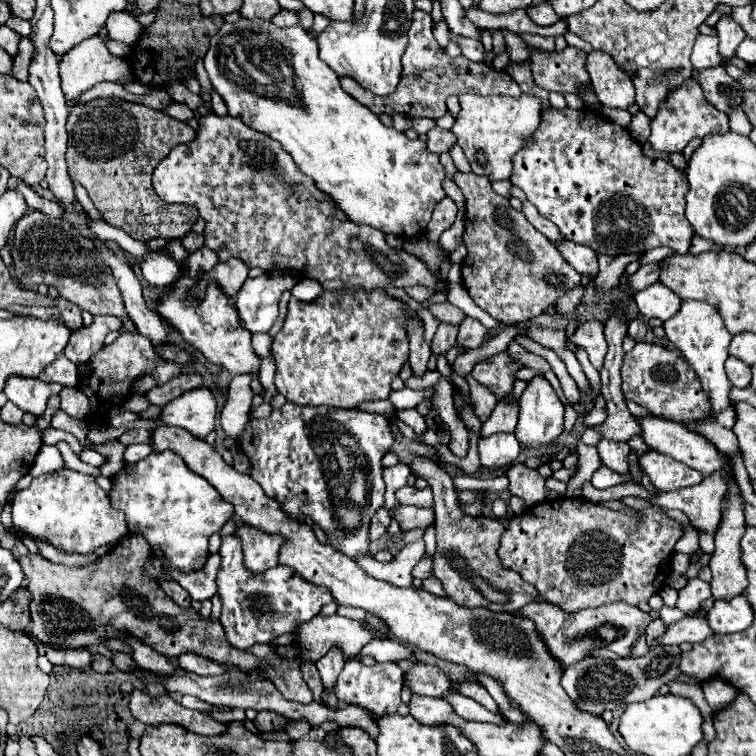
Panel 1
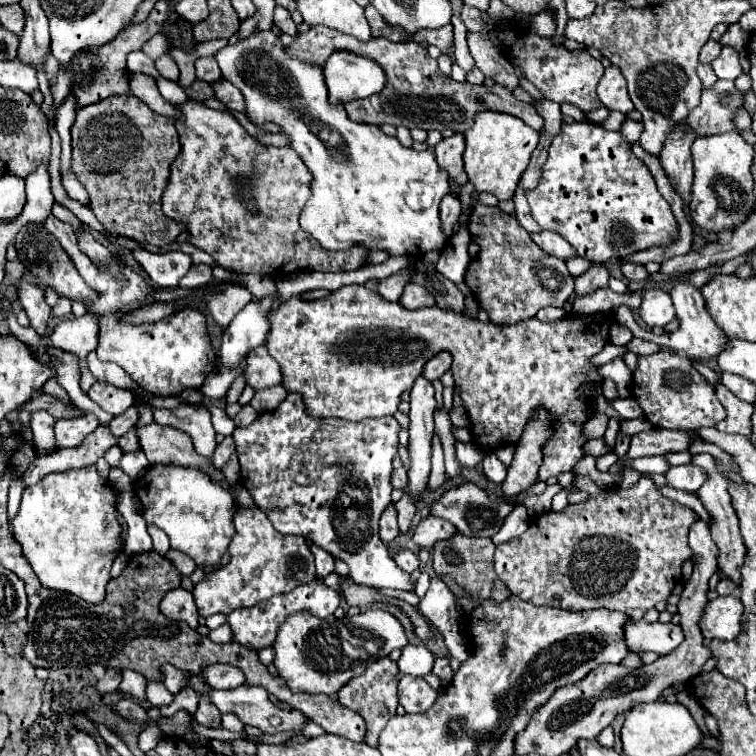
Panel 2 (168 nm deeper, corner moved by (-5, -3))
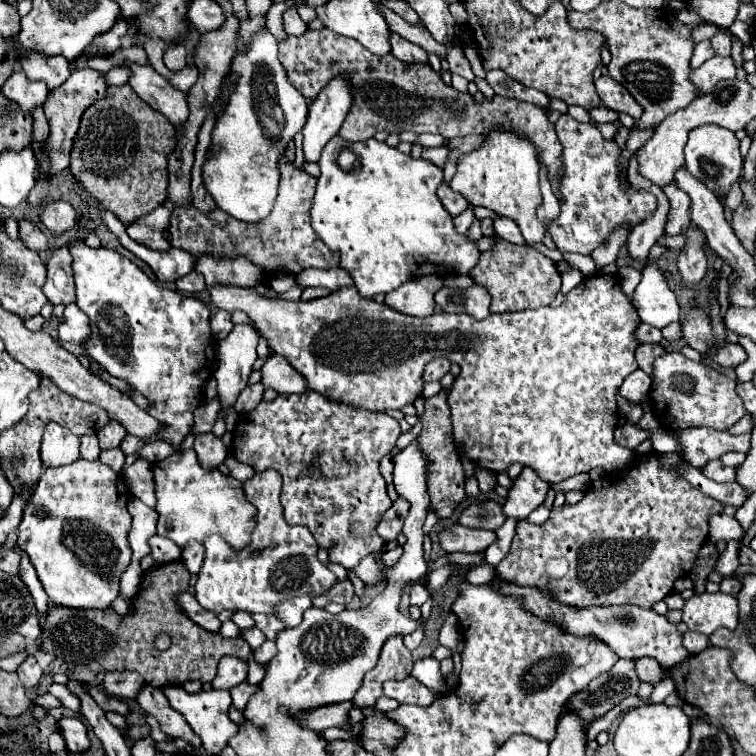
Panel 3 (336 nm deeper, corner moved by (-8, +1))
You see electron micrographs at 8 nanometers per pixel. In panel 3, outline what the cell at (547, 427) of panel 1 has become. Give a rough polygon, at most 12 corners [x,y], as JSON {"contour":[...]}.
{"contour":[[530,467],[508,489],[504,515],[526,519],[548,487]]}

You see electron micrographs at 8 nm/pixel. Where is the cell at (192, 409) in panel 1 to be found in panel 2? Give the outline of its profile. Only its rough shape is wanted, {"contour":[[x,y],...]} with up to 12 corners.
{"contour":[[201,405],[153,409],[159,425],[185,431],[201,457],[217,447],[211,415]]}

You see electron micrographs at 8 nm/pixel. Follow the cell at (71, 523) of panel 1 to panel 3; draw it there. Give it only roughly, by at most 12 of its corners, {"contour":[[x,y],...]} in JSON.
{"contour":[[44,469],[18,545],[52,603],[106,609],[132,559],[124,477]]}

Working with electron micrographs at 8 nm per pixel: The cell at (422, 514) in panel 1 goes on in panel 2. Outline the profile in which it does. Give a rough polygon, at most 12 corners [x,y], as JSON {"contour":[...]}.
{"contour":[[425,517],[413,541],[431,549],[459,533],[449,521]]}

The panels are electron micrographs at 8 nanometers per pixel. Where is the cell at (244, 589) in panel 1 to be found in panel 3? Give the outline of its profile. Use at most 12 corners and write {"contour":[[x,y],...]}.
{"contour":[[312,595],[286,599],[274,613],[284,627],[296,627]]}

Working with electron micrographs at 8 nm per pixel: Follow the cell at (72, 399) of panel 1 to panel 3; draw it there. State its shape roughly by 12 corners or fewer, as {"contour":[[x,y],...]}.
{"contour":[[96,435],[80,437],[80,457],[94,461],[100,455]]}

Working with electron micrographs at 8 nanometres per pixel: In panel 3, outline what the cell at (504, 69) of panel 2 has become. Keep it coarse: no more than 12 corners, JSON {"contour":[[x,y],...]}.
{"contour":[[500,69],[486,71],[490,87],[502,95],[548,107],[548,95],[516,83]]}

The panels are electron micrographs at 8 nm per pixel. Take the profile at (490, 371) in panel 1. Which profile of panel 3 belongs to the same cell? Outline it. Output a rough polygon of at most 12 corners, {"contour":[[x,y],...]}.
{"contour":[[616,275],[560,307],[400,315],[342,287],[210,287],[326,399],[460,365],[454,443],[550,485],[626,469],[640,323]]}

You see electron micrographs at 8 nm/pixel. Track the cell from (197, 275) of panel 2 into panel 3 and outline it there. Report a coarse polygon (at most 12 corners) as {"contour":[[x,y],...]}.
{"contour":[[196,271],[176,281],[180,291],[188,293],[206,289],[204,275]]}

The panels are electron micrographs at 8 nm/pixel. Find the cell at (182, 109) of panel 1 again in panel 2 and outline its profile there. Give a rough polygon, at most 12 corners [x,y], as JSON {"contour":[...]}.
{"contour":[[167,1],[143,23],[97,47],[93,77],[73,91],[77,109],[129,91],[125,57],[161,31]]}

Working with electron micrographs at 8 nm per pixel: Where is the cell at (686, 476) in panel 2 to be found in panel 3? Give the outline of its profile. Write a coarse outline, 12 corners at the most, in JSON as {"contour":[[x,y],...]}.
{"contour":[[720,459],[708,461],[702,473],[708,479],[730,483],[736,469],[726,467]]}

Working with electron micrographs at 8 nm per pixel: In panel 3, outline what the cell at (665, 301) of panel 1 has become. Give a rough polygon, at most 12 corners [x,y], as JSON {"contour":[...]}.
{"contour":[[656,265],[642,269],[634,307],[658,329],[680,319],[676,295]]}

